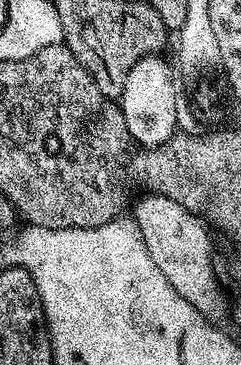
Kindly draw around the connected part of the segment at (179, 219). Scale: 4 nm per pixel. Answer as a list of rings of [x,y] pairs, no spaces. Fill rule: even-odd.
[[[158,194],[144,195],[136,201],[133,218],[143,232],[144,242],[159,270],[183,298],[193,302],[193,288],[201,288],[201,280],[213,280],[216,245],[208,223],[181,204]]]

